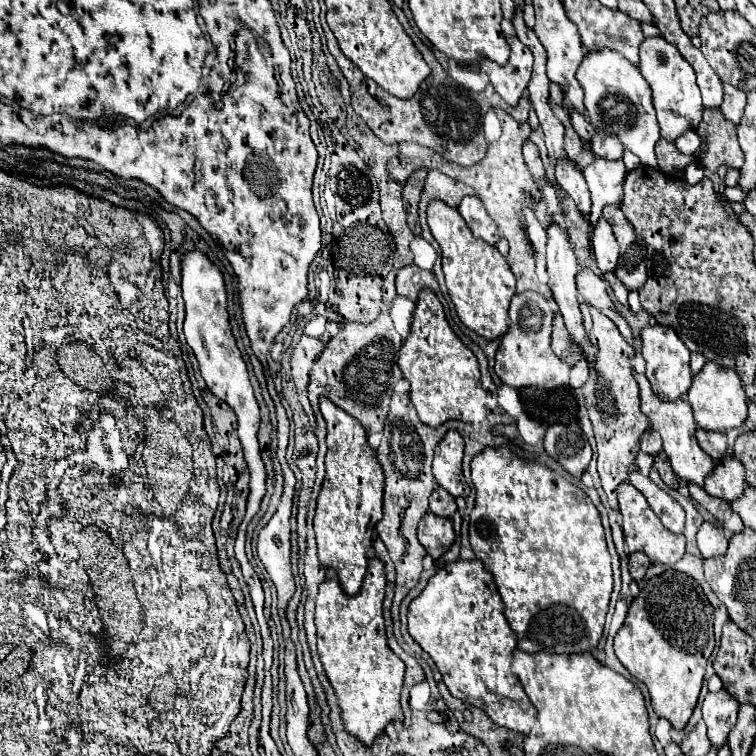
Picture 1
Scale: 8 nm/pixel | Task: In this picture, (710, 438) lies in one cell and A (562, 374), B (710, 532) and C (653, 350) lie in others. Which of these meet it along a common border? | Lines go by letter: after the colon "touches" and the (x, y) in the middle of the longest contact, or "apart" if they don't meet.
A: apart
B: apart
C: apart

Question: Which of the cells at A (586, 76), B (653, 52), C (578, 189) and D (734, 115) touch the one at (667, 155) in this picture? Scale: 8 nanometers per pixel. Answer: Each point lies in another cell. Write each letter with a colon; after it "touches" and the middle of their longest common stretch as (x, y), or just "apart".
A: touches (655, 152)
B: touches (666, 139)
C: apart
D: apart

